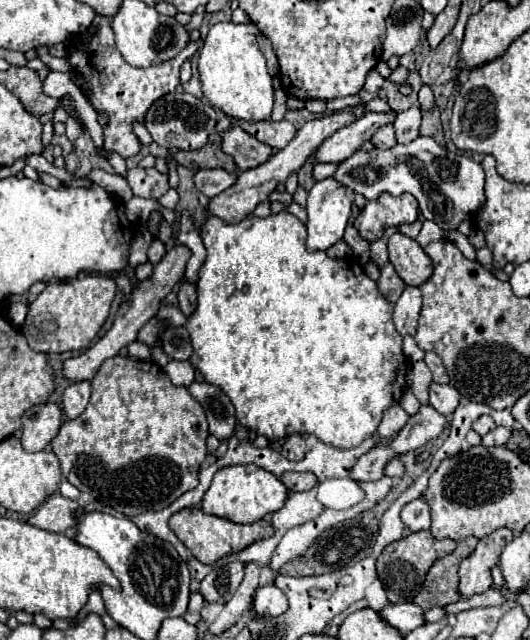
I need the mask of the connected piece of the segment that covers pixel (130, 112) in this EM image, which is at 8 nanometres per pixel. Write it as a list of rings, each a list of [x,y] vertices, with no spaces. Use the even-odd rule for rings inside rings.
[[[96,16],[94,26],[98,26],[98,34],[90,42],[74,40],[70,46],[68,60],[70,60],[72,68],[88,80],[88,86],[92,88],[94,110],[104,110],[110,116],[110,124],[104,128],[104,146],[108,150],[114,150],[120,156],[128,158],[128,156],[138,154],[138,150],[140,150],[140,142],[132,134],[132,122],[134,120],[142,122],[146,110],[150,108],[150,104],[156,98],[176,90],[176,86],[180,84],[180,78],[178,78],[180,64],[196,52],[200,42],[190,42],[180,54],[176,54],[168,62],[162,62],[162,64],[156,64],[150,68],[134,68],[122,58],[122,54],[116,50],[116,46],[112,46],[114,34],[112,34],[108,18]]]

